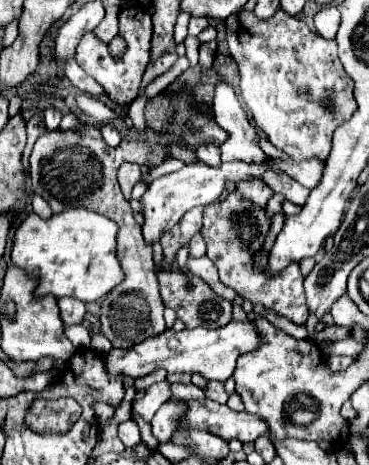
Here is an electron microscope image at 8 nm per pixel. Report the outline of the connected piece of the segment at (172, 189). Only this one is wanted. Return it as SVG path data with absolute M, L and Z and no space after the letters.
M195 163L195 165L185 165L175 173L163 175L159 179L155 179L147 191L143 193L141 201L141 215L143 215L143 239L147 245L153 245L155 241L161 239L161 235L165 231L169 231L173 225L179 223L179 219L183 217L185 211L189 211L191 207L197 205L205 205L205 203L213 203L219 195L221 195L221 187L225 185L225 179L233 179L235 183L241 179L251 177L261 177L261 171L265 167L257 167L257 165L247 165L247 163L223 163L219 167L211 167L205 163Z

